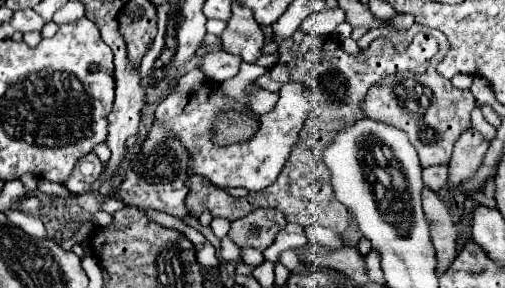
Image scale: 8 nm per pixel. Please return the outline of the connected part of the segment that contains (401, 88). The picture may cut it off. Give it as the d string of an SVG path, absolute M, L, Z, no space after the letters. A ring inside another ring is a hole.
M429 29L429 33L439 41L441 49L437 57L431 59L427 71L423 75L385 77L385 81L379 81L369 88L367 99L363 101L363 111L367 113L367 117L393 125L409 135L409 141L417 149L423 167L449 163L453 145L457 137L465 133L465 129L471 129L471 111L477 107L471 91L453 87L449 79L437 73L437 63L441 61L441 57L445 57L445 53L449 53L449 41L445 35L441 35L439 29Z

